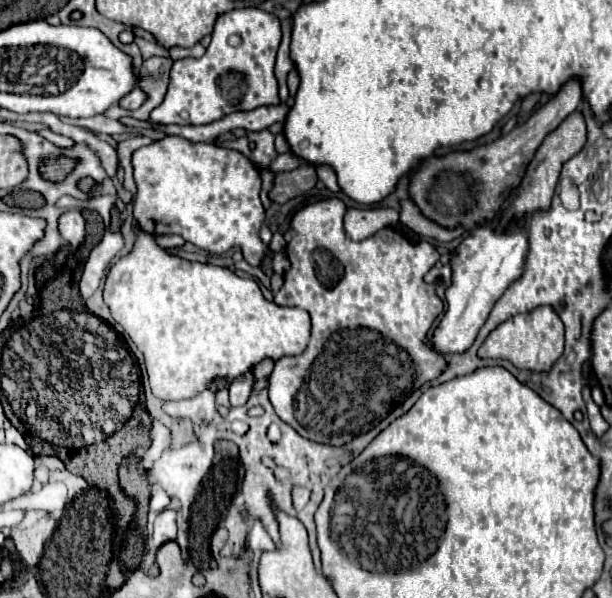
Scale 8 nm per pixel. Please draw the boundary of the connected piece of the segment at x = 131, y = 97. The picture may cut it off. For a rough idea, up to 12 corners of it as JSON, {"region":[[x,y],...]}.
{"region":[[139,87],[119,101],[123,109],[139,109],[147,95]]}

